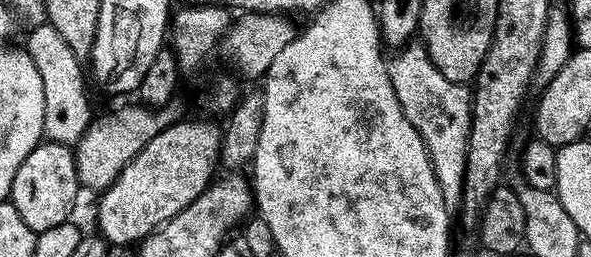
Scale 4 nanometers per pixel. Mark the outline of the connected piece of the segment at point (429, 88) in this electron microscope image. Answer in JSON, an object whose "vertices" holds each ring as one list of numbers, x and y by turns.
{"vertices":[[411,41,395,55,398,56,395,59,391,58,388,66,392,89,396,89,396,101,400,101,400,109,404,109,404,117,408,117,408,121,412,121,416,133,420,133,420,137,428,149,436,173,436,181,440,185,440,193,444,193,447,207,450,209,461,208,462,182,466,172,466,151,470,148,471,88,464,83,448,81,448,77,444,77,444,73,440,73,440,69,436,69,436,65,430,60,430,52,421,42]]}

